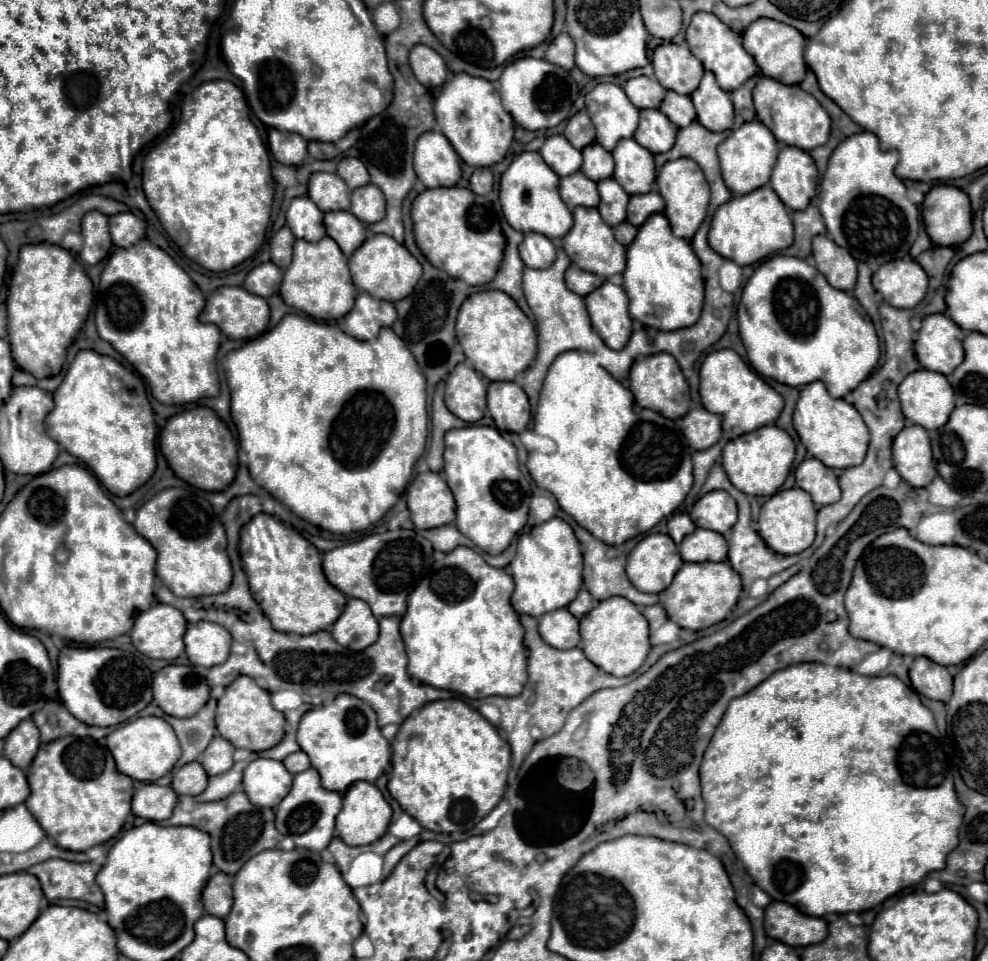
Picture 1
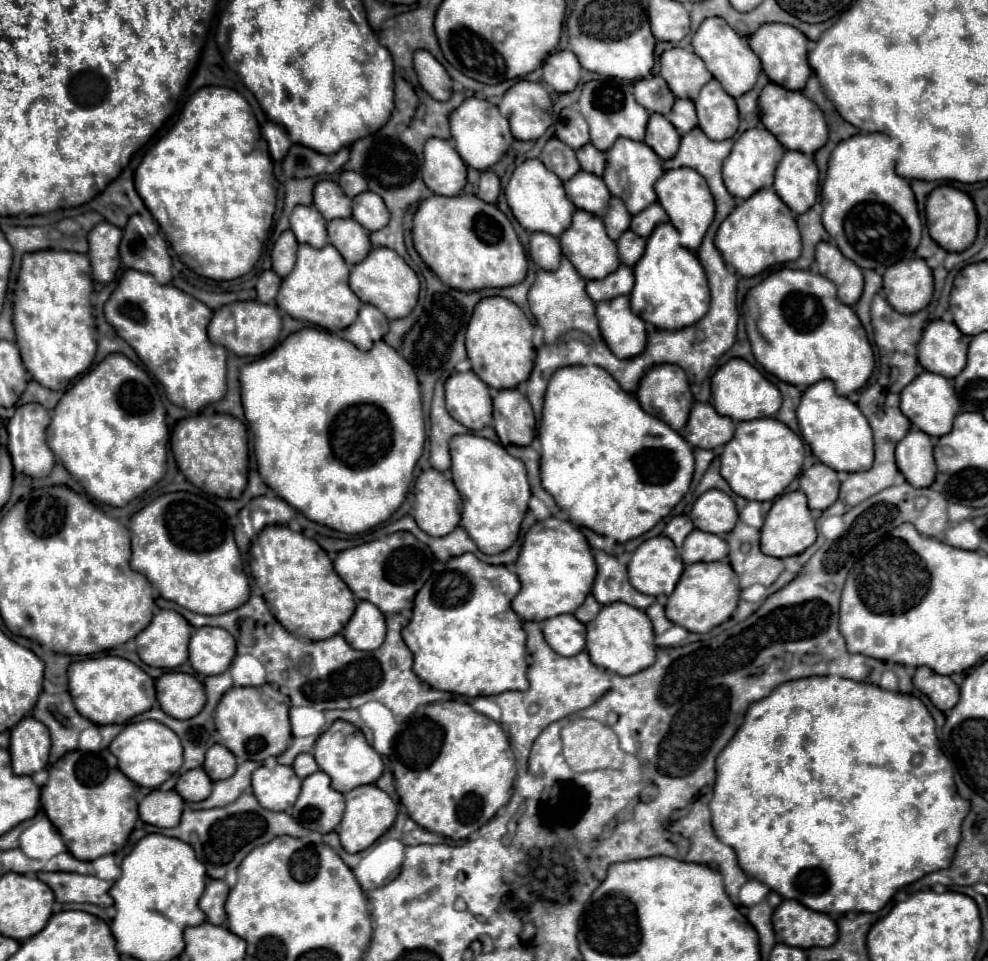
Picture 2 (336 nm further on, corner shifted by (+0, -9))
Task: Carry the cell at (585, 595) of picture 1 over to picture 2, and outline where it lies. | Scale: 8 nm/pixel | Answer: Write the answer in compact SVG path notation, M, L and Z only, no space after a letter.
M588 595L588 597L586 597L586 601L576 609L576 613L574 613L574 615L578 617L578 621L588 623L588 621L592 621L592 619L598 615L600 607L602 607L602 605L598 605L598 601L594 601L594 597L592 597L592 595Z

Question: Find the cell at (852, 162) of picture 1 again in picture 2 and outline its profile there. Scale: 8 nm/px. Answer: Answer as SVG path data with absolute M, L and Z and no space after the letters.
M858 133L850 139L840 141L828 161L828 173L820 193L820 205L824 209L822 223L832 241L836 241L838 249L862 269L884 269L902 259L912 259L920 243L922 221L914 193L910 189L910 183L898 177L894 171L898 149L900 145L894 137L888 137L884 133Z

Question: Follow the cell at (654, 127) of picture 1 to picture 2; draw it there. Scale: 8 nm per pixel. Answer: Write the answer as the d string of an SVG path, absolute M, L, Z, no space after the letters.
M652 113L648 121L644 143L652 147L662 159L670 159L678 151L680 133L674 129L674 125L670 125L670 121L664 115Z

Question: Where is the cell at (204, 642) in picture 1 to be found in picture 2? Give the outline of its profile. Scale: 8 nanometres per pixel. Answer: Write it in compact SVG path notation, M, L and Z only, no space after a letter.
M200 627L190 637L190 663L200 675L224 673L234 655L236 641L222 627Z

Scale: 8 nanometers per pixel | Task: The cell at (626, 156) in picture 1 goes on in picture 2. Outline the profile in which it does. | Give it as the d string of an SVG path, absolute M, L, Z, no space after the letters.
M620 137L608 151L606 151L606 157L608 157L608 167L606 167L606 183L608 187L610 181L622 181L620 179L620 173L626 177L624 179L624 187L622 187L622 199L626 201L626 207L630 209L632 215L640 213L642 209L646 209L648 205L652 205L658 197L654 193L654 183L658 181L658 177L662 177L664 169L662 169L662 159L646 145L646 143L640 143L640 141L630 141L626 137Z

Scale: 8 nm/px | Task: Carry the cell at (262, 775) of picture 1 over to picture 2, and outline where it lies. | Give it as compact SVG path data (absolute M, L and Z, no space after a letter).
M262 765L252 773L252 793L270 811L288 811L300 793L300 785L300 777L286 765L276 765L274 769Z

